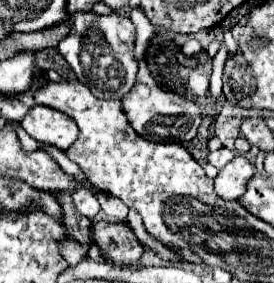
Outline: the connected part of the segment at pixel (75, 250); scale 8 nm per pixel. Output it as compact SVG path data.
M65 236L65 238L63 238L63 242L59 244L59 252L61 252L61 256L67 260L69 266L75 266L75 264L81 262L83 258L87 258L87 252L83 250L83 246L81 246L75 238L71 238L71 236Z

